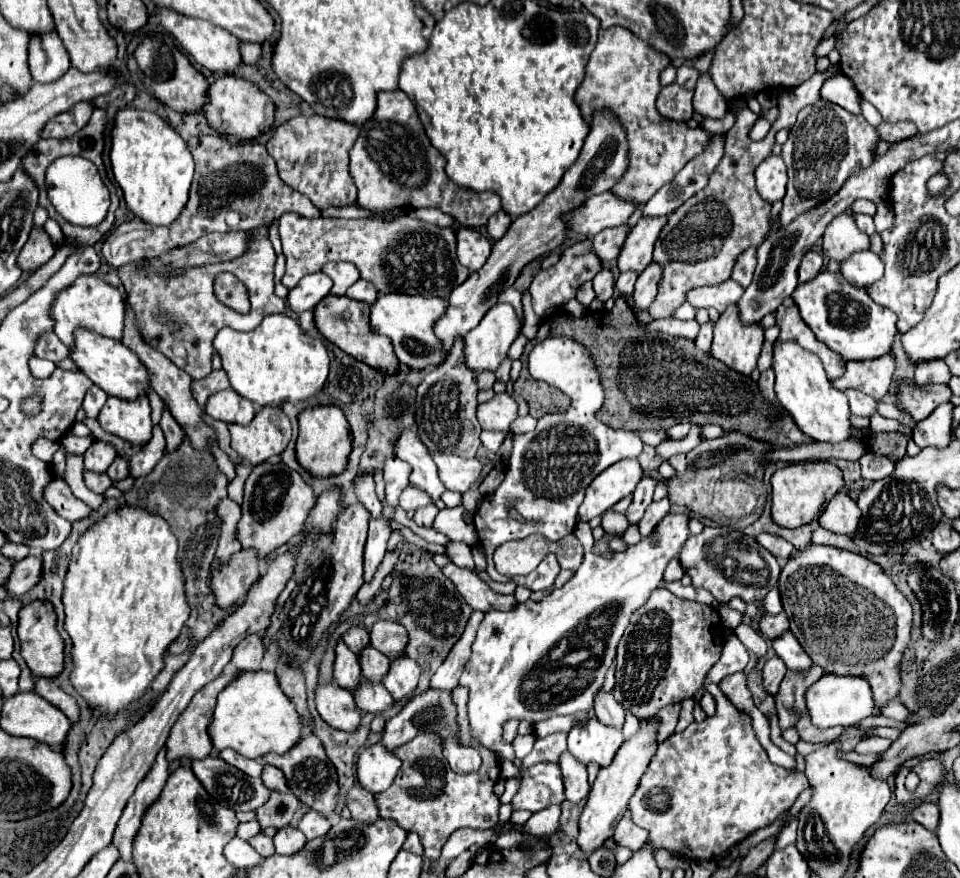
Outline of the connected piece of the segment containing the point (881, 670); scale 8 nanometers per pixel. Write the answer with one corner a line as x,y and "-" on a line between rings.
810,546
804,552
796,552
784,566
780,594
784,612
790,612
790,632
798,638
814,664
824,668
826,674
866,678
878,708
898,696
898,672
912,630
912,606
876,562
840,548

